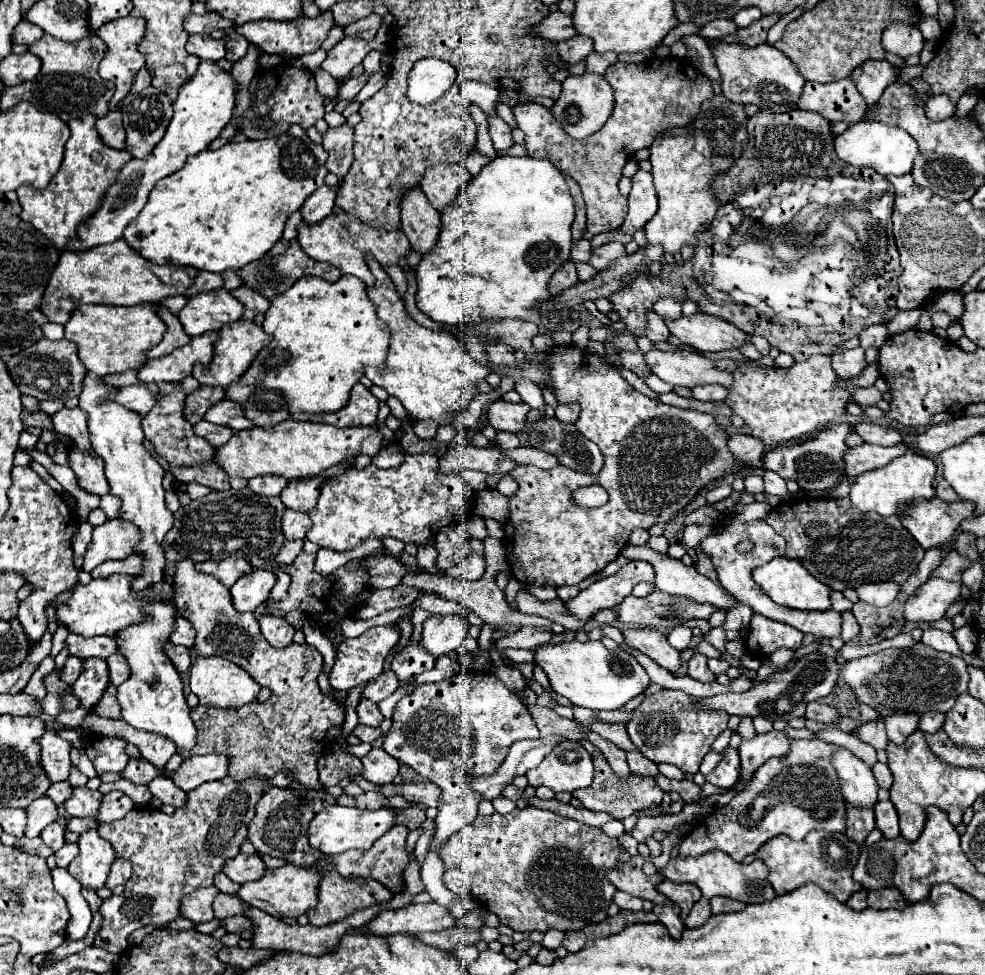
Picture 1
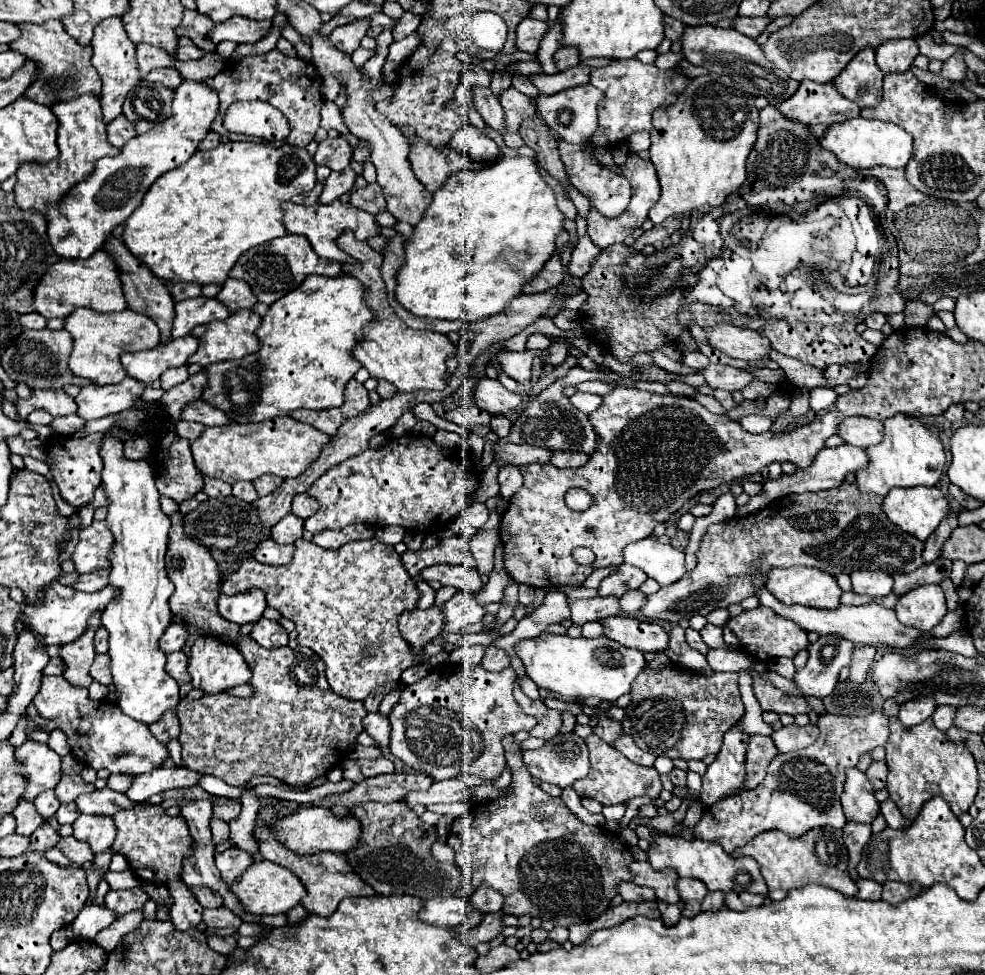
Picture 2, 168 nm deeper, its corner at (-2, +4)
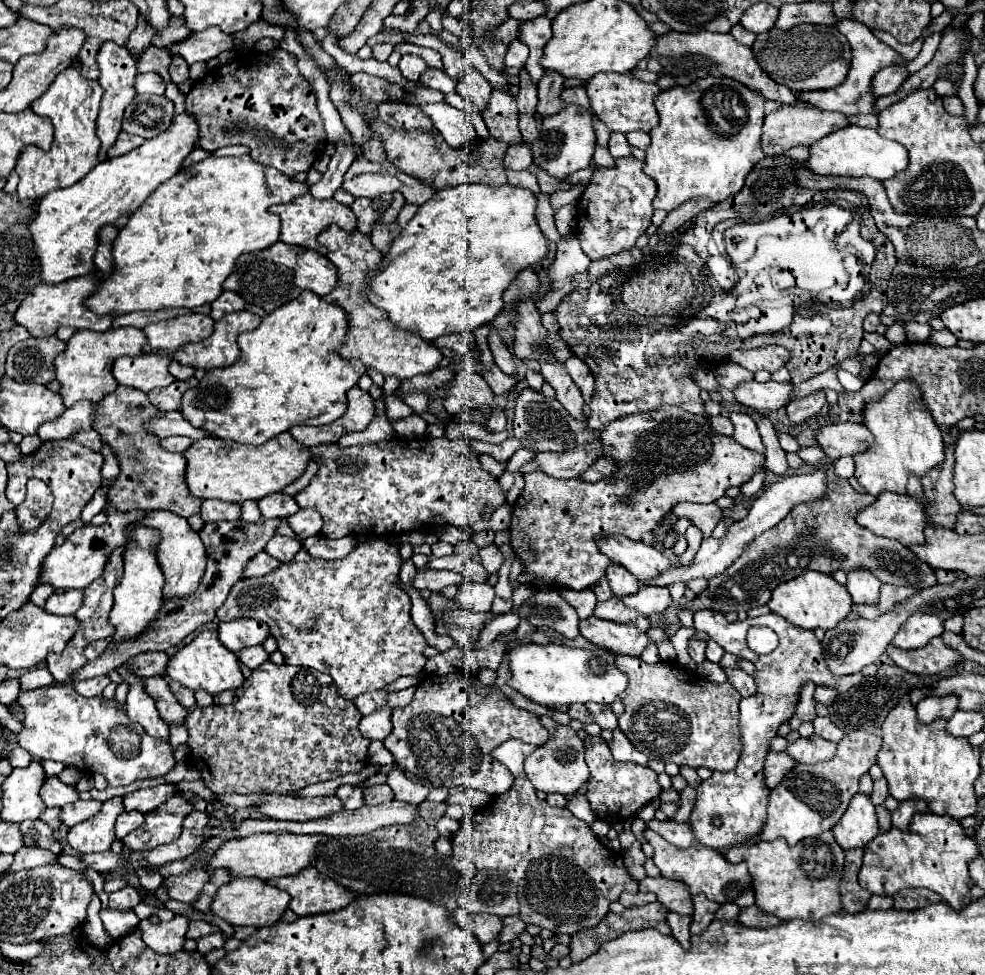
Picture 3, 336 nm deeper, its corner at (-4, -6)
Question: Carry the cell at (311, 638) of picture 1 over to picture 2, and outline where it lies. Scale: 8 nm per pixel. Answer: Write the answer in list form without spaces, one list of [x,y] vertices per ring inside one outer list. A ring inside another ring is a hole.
[[[368,713],[364,719],[364,729],[366,733],[380,745],[380,747],[388,747],[388,737],[390,737],[390,723],[388,717],[380,715],[380,713]]]

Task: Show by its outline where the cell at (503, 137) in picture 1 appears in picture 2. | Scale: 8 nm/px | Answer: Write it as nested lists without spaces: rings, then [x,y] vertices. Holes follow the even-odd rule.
[[[470,87],[474,97],[474,107],[482,115],[484,123],[488,123],[492,129],[502,131],[504,129],[504,113],[496,99],[496,95],[490,91],[490,87]]]

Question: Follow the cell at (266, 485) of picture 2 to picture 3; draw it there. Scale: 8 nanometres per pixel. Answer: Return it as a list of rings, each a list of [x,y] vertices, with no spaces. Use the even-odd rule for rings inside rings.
[[[272,493],[266,495],[264,499],[258,501],[258,507],[262,511],[262,517],[272,519],[272,517],[288,517],[292,513],[296,513],[300,507],[294,501],[294,497],[286,495],[286,493]]]

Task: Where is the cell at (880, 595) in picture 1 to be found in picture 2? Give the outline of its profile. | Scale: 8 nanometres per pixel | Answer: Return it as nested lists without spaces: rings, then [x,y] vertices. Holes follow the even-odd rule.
[[[852,571],[852,591],[870,595],[870,597],[884,597],[892,591],[892,577],[884,571]]]

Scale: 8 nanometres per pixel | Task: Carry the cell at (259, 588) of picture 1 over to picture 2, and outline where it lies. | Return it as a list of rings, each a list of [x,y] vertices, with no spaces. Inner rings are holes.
[[[260,589],[250,591],[250,593],[240,593],[238,597],[220,597],[218,599],[218,613],[222,619],[236,623],[236,625],[246,625],[246,623],[256,623],[266,609],[264,595]]]

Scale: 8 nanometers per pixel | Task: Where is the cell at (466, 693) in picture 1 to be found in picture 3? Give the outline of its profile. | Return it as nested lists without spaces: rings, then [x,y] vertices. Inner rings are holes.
[[[464,671],[424,677],[410,705],[404,709],[392,709],[392,725],[394,729],[384,739],[384,747],[394,755],[396,763],[406,773],[428,781],[432,787],[486,785],[486,791],[496,791],[496,795],[508,791],[514,779],[512,773],[498,759],[492,757],[492,749],[508,739],[520,739],[532,745],[544,745],[548,741],[548,731],[540,725],[534,713],[514,707],[496,685],[490,685],[488,695],[480,695],[476,691],[476,677],[472,673],[464,675]]]

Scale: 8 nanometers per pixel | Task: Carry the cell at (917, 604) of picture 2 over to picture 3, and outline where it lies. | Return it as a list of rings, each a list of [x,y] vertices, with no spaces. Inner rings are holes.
[[[916,611],[902,623],[900,631],[894,637],[894,645],[900,649],[918,649],[942,633],[944,621],[938,615]]]

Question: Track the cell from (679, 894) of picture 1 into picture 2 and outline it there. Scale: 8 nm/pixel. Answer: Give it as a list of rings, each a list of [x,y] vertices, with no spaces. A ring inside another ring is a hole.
[[[680,879],[678,881],[678,891],[680,891],[680,897],[684,901],[684,911],[682,915],[684,917],[694,917],[700,913],[700,905],[708,893],[706,885],[698,879]]]

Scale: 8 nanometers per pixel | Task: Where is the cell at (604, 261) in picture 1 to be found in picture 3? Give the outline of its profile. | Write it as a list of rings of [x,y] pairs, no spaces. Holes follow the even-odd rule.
[[[566,235],[558,243],[558,253],[554,263],[550,265],[550,277],[552,277],[552,289],[546,293],[546,297],[536,305],[540,313],[554,311],[566,295],[574,291],[574,275],[588,269],[592,261],[588,255],[584,255],[580,247],[580,239],[576,235]]]

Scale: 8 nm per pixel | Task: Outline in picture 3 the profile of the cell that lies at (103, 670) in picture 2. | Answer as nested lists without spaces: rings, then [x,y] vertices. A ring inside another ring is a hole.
[[[100,675],[96,679],[84,679],[84,683],[76,683],[74,689],[84,695],[84,697],[96,697],[96,695],[102,695],[104,687],[110,683],[110,677],[108,675]]]

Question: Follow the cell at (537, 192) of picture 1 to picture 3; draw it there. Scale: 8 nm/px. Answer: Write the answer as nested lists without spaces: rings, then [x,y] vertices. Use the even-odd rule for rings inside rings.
[[[510,183],[506,185],[500,185],[500,187],[492,187],[492,185],[458,185],[458,187],[452,187],[452,189],[444,189],[444,191],[436,191],[434,197],[430,201],[426,201],[424,205],[418,207],[418,213],[414,215],[414,219],[402,229],[400,233],[400,239],[396,239],[392,243],[392,251],[388,251],[388,255],[382,259],[380,267],[376,271],[372,271],[368,275],[368,285],[370,285],[370,301],[372,305],[384,309],[388,313],[388,319],[396,325],[396,327],[402,327],[410,333],[416,333],[420,335],[422,339],[426,341],[432,341],[440,335],[446,335],[446,333],[466,333],[466,331],[474,331],[478,327],[482,327],[484,323],[490,323],[502,309],[504,309],[504,291],[508,289],[508,285],[516,279],[516,275],[524,269],[528,269],[530,265],[542,261],[546,255],[548,255],[548,239],[544,237],[544,233],[540,231],[538,227],[538,221],[536,221],[536,197],[534,193],[530,193],[530,189],[524,189],[524,187],[514,187]]]

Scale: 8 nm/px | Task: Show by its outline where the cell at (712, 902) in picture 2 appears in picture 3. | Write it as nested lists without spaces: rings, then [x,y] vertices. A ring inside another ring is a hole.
[[[726,903],[726,905],[720,905],[720,909],[716,911],[716,917],[722,919],[722,921],[730,921],[730,919],[736,919],[738,917],[738,907],[736,903]]]

